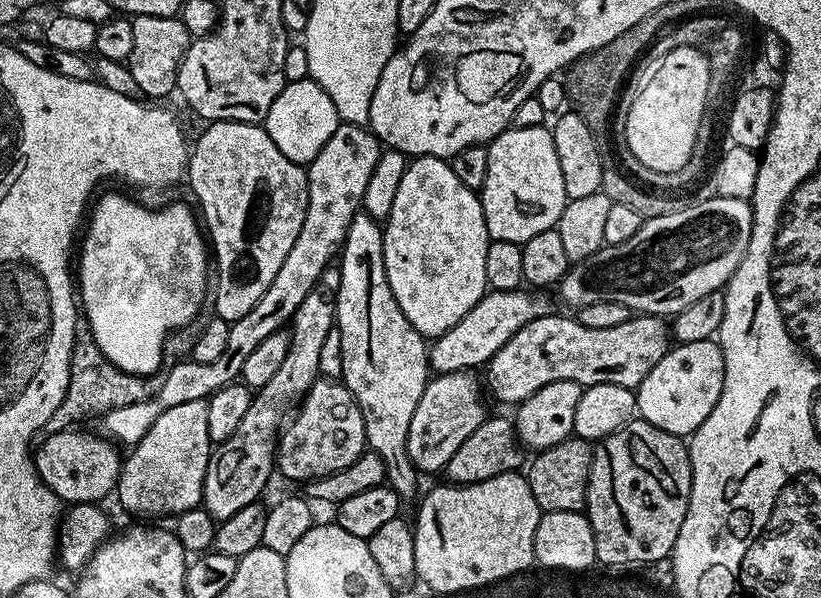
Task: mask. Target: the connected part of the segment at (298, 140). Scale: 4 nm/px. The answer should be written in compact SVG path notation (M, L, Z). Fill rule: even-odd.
M309 78L285 83L278 98L274 98L274 106L270 106L270 114L266 114L262 127L270 134L274 146L278 146L278 150L282 150L290 162L307 166L319 154L322 146L330 142L330 134L334 134L341 123L338 110L334 110L334 102L330 102L330 94L326 94L322 86Z

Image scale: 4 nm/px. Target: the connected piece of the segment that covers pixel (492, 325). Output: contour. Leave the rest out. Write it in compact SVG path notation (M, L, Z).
M520 288L505 292L485 291L484 297L474 306L470 306L470 310L466 310L466 314L462 314L462 318L458 318L458 322L450 326L450 330L446 330L431 341L428 350L429 369L439 374L467 372L476 370L479 364L480 367L487 365L492 355L506 342L510 342L510 338L514 338L514 334L518 334L522 326L543 316L551 316L557 311L557 301L555 299L552 301L548 294L544 290L521 290Z

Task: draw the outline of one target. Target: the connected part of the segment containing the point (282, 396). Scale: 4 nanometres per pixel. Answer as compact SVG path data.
M330 266L322 270L318 282L314 282L314 290L306 294L302 306L298 306L298 310L292 315L290 350L286 353L282 367L274 373L274 378L270 378L270 382L266 382L266 386L259 388L253 395L250 410L246 410L246 418L242 418L238 430L234 430L231 438L223 441L211 453L209 468L205 474L202 507L210 513L213 520L217 522L229 520L231 516L238 514L238 510L257 503L265 495L267 480L273 474L276 463L276 445L282 425L290 409L299 405L312 383L320 376L318 358L322 358L326 334L330 334L336 323L339 285L339 267Z

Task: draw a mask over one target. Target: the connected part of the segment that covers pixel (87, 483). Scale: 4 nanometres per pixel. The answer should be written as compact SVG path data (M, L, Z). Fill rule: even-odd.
M65 430L45 435L44 445L34 456L36 469L47 484L47 489L54 495L73 504L94 504L103 501L103 496L110 497L117 491L122 465L122 453L109 437L103 434L95 436L92 432Z

